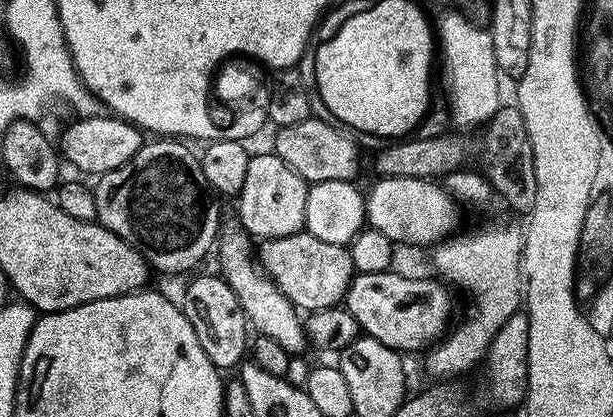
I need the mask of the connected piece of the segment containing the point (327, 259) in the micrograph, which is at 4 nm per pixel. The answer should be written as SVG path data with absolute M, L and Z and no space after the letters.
M305 229L283 237L273 237L275 236L266 238L261 243L263 245L259 249L259 259L257 255L262 272L300 310L312 311L332 306L333 279L346 278L346 248L338 242L323 241Z

